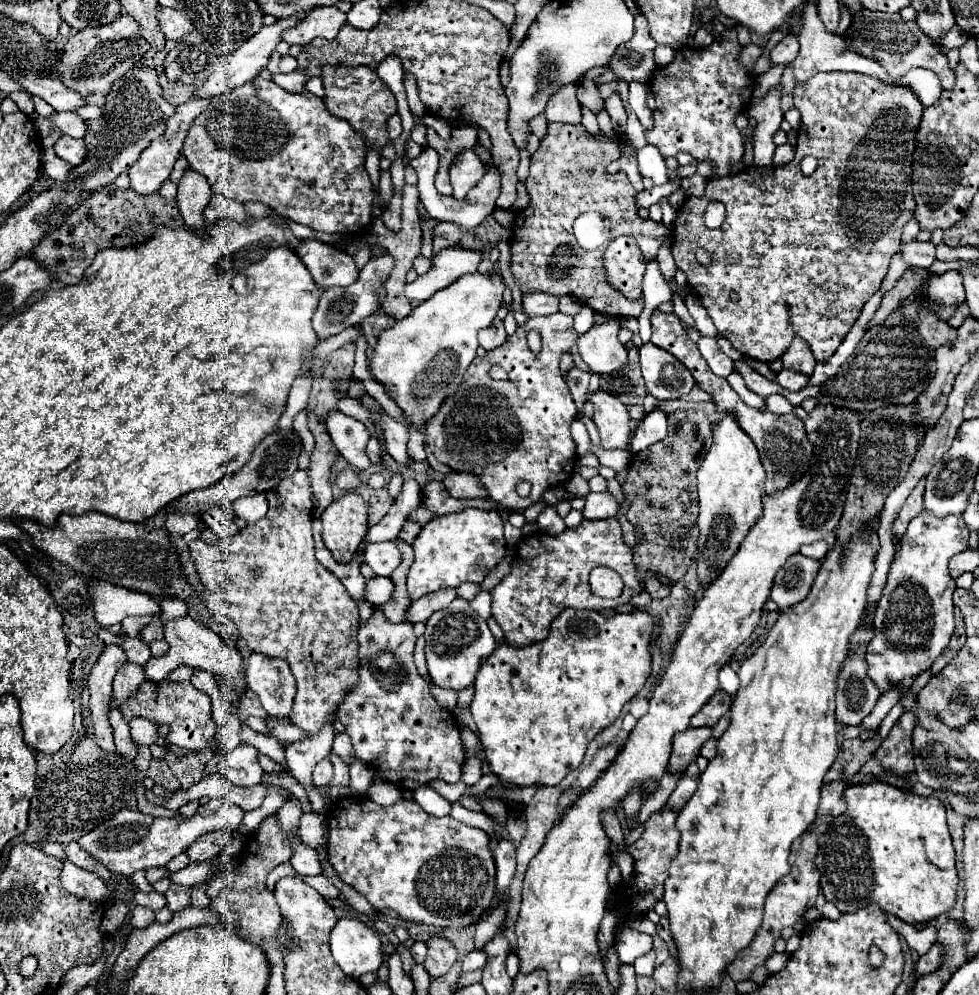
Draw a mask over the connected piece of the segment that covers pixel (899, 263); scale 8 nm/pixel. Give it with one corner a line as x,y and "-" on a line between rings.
895,254
895,256
891,258
889,272
887,272
887,276
885,276
883,284
881,284
881,292
883,292
883,296
895,286
895,282
897,282
907,270
909,270
909,266
907,266
907,262
903,262
903,256
901,256
901,254

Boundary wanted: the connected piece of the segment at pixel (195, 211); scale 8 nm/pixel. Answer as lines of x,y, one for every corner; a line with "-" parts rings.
185,168
181,180
177,182
177,206
185,218
185,226
195,230
205,228
203,208
209,204
211,194
207,178
191,168

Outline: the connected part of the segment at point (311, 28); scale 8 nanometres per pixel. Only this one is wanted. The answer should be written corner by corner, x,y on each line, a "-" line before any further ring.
319,6
309,10
307,18
303,22
297,22
287,34
283,34
283,40
287,44
299,44
305,46
313,38
327,38
333,40
339,34
339,28
345,24
345,12
337,6

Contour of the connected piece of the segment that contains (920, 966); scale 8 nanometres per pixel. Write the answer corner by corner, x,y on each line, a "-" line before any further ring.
935,944
927,954
923,954
921,958
919,958
919,962
917,962
917,974
931,974
931,972
935,972
937,968
939,968
939,960
941,960
941,948
939,948
939,944

